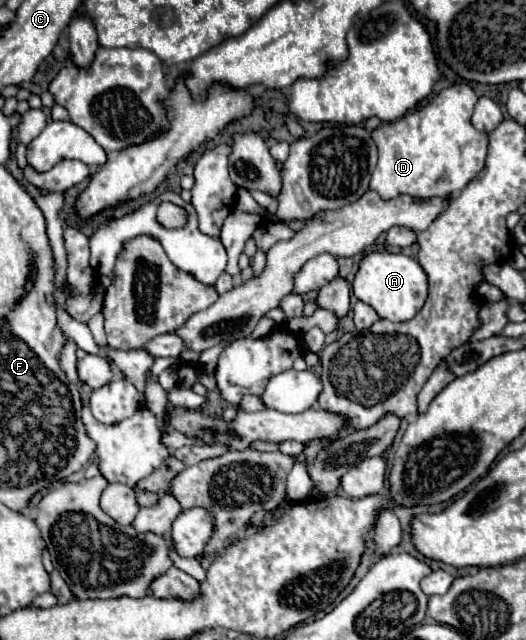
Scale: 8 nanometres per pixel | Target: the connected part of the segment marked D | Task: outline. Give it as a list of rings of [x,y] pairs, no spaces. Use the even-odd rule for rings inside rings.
[[[454,84],[424,106],[410,110],[396,122],[382,124],[372,132],[378,146],[378,164],[370,180],[370,188],[380,194],[382,200],[392,200],[400,194],[414,198],[452,196],[462,192],[466,184],[484,168],[488,134],[472,126],[470,118],[478,96],[468,84]]]

